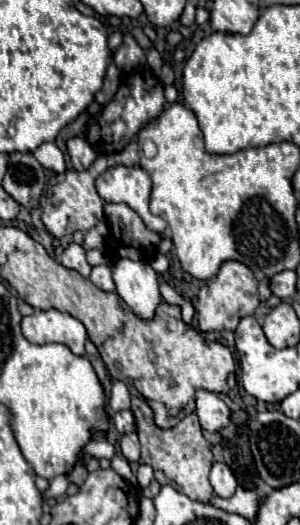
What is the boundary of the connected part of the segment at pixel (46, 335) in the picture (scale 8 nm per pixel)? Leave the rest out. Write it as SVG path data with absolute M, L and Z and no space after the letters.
M56 308L34 310L34 314L22 318L20 326L24 338L34 344L60 342L66 344L74 354L84 354L84 342L88 338L86 328L80 320L66 312L60 312Z

